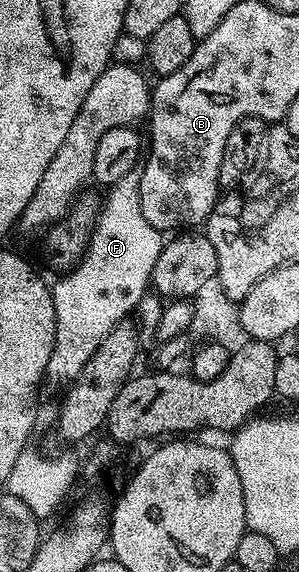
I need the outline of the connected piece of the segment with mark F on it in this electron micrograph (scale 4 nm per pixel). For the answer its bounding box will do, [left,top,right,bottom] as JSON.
[45,166,164,382]

